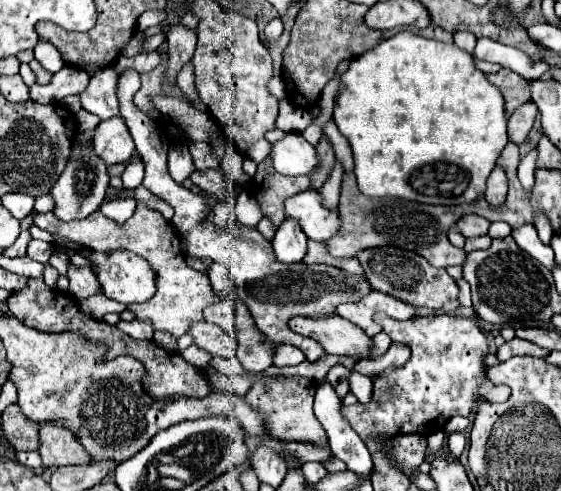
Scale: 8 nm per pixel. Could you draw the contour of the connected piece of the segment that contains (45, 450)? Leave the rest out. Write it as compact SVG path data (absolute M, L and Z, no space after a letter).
M39 423L39 455L45 469L57 469L61 465L87 465L93 461L71 429L53 423Z

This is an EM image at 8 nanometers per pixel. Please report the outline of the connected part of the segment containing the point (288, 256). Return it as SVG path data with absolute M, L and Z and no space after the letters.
M285 219L283 225L275 231L273 251L281 263L301 263L307 253L307 237L299 229L297 221Z

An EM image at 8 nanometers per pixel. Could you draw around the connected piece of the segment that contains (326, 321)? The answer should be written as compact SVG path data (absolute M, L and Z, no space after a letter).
M299 315L289 321L289 327L303 337L315 339L331 355L363 355L371 345L369 337L357 325L339 315Z

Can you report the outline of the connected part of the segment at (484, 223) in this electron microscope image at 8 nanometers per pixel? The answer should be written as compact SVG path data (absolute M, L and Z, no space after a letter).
M463 215L457 221L457 229L461 231L461 235L465 237L473 237L473 235L485 235L489 229L489 221L485 217L479 215Z

